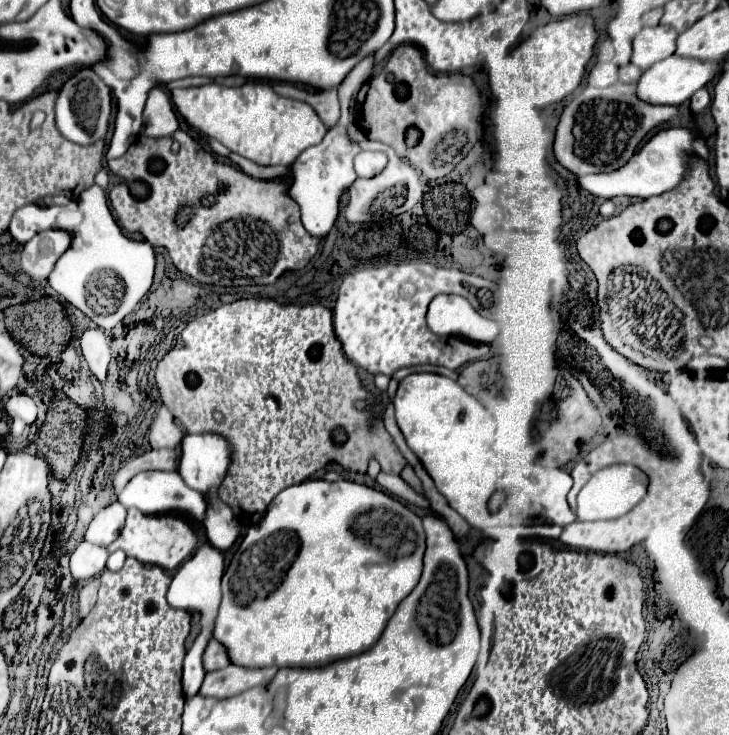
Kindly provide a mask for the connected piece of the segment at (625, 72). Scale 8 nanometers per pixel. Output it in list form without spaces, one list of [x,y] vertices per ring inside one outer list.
[[[626,65],[626,67],[622,69],[622,73],[620,73],[620,79],[622,79],[624,83],[636,83],[640,77],[642,77],[642,71],[636,69],[634,65]]]

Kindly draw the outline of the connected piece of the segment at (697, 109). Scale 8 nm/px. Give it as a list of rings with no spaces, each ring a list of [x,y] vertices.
[[[700,89],[698,93],[694,93],[694,97],[690,99],[690,109],[698,115],[704,113],[704,109],[710,105],[710,93],[708,89]]]

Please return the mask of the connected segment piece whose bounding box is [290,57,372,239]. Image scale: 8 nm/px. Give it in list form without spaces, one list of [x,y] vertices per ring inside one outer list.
[[[368,57],[366,61],[360,61],[358,67],[354,67],[350,71],[350,77],[346,77],[346,81],[338,87],[338,97],[340,97],[340,107],[342,107],[342,117],[340,123],[326,133],[324,141],[316,147],[308,147],[306,151],[302,151],[298,155],[298,159],[292,165],[292,187],[290,187],[290,197],[300,205],[302,211],[302,223],[304,227],[318,237],[326,237],[328,231],[332,229],[332,225],[338,219],[340,213],[340,199],[342,193],[348,191],[354,181],[358,179],[352,159],[354,155],[360,151],[360,147],[356,147],[348,135],[346,135],[346,127],[348,123],[352,123],[352,111],[354,111],[354,95],[358,93],[366,73],[370,71],[372,65],[372,57]]]

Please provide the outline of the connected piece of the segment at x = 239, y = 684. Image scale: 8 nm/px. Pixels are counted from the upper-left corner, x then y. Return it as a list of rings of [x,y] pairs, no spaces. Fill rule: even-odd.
[[[228,665],[226,669],[210,671],[206,675],[206,681],[202,683],[200,693],[210,697],[220,697],[220,699],[238,695],[246,689],[268,685],[274,679],[276,671],[278,667],[254,669],[254,667],[242,667],[242,665]]]

